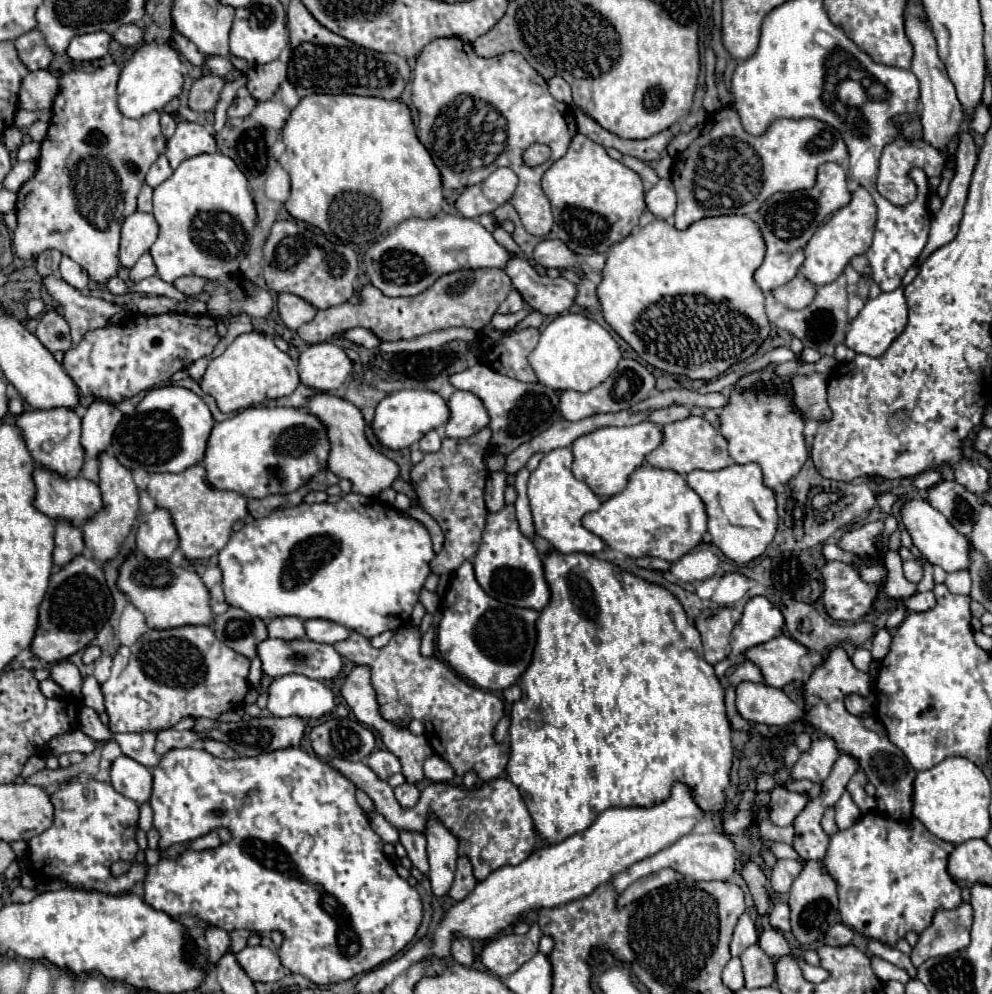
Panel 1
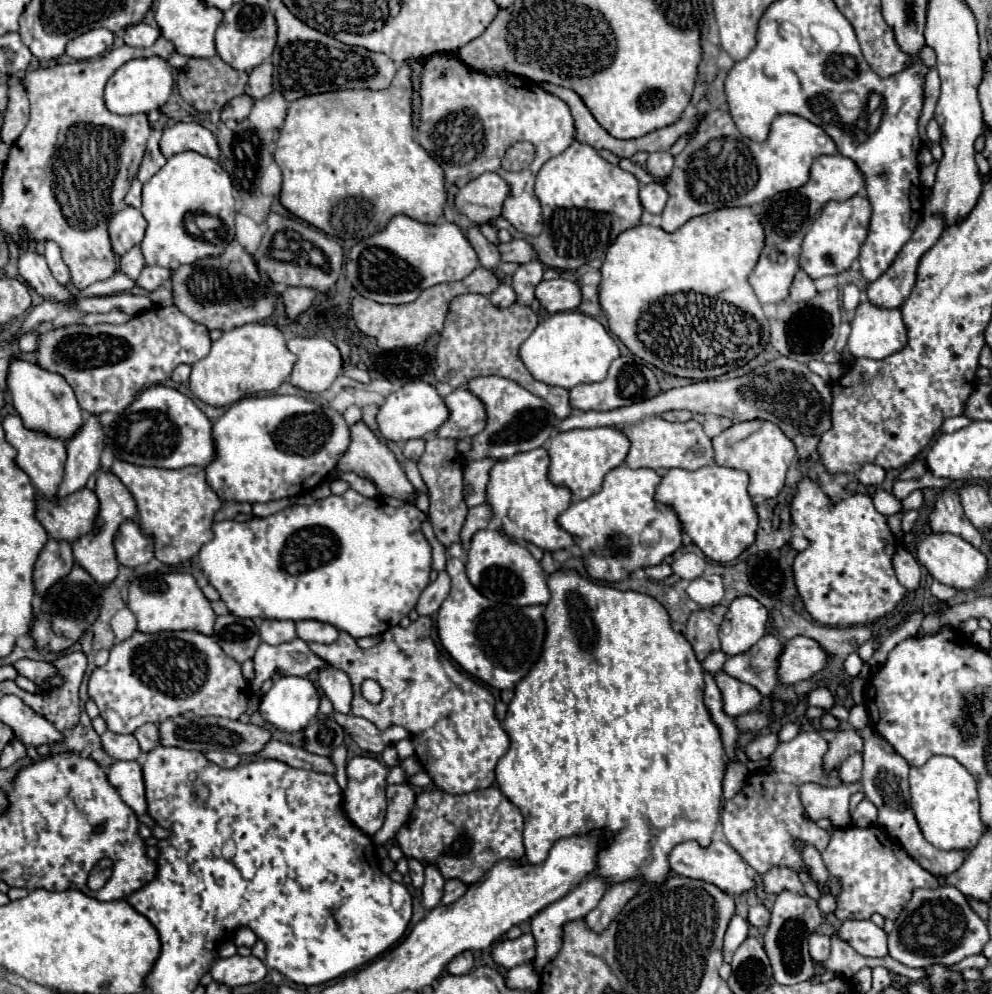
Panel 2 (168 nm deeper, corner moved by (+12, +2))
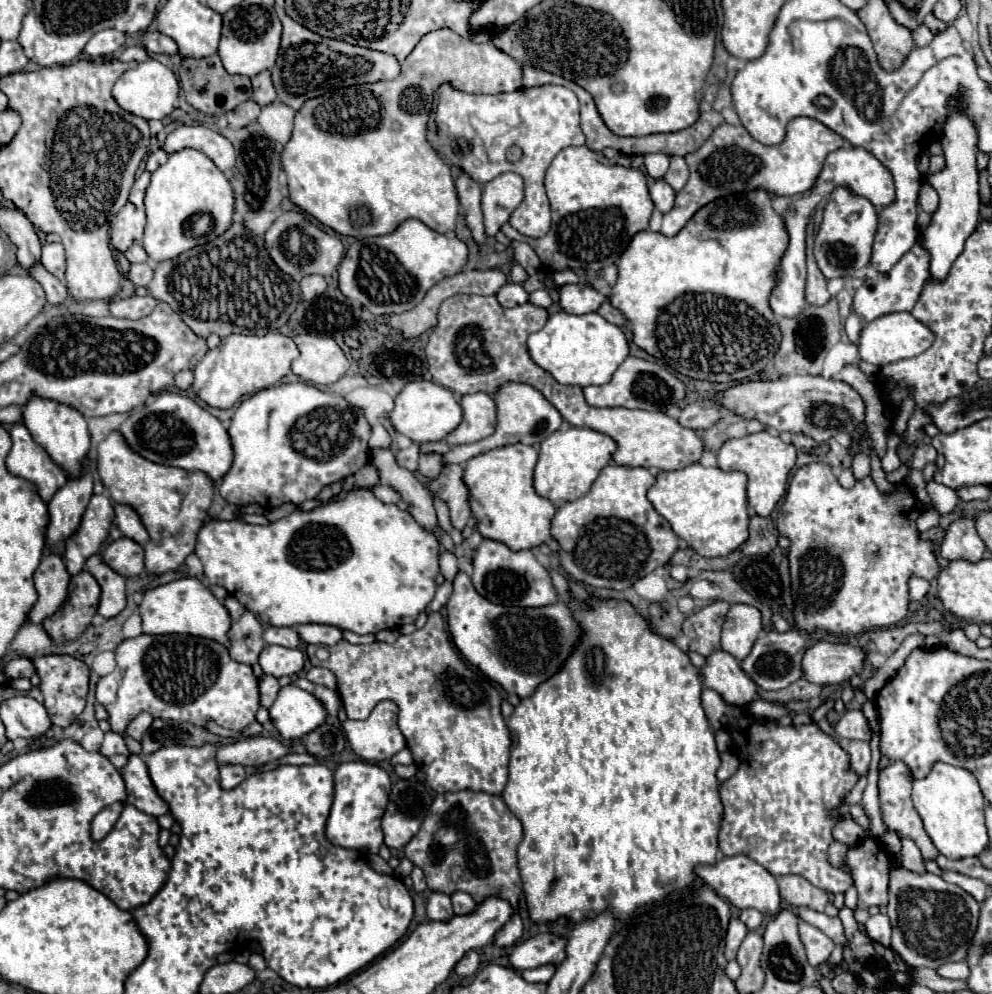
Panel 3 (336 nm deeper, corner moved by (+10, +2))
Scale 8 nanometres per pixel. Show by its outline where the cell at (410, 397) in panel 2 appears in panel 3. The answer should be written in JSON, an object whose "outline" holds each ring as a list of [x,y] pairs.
{"outline":[[[417,380],[417,382],[409,382],[395,398],[395,408],[389,414],[393,428],[399,434],[405,434],[407,438],[411,438],[417,444],[425,444],[425,442],[435,442],[435,440],[443,440],[451,430],[455,430],[461,422],[461,406],[455,400],[453,392],[429,382],[429,380]]]}

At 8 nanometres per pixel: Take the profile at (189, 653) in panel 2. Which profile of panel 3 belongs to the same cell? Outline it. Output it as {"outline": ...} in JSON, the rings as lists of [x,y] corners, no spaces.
{"outline":[[[147,636],[123,640],[115,650],[117,666],[97,682],[97,702],[109,714],[111,730],[125,734],[129,722],[139,712],[149,712],[161,720],[183,720],[203,726],[207,718],[219,726],[241,732],[255,722],[259,708],[259,688],[251,666],[229,658],[225,646],[215,640],[195,636]]]}

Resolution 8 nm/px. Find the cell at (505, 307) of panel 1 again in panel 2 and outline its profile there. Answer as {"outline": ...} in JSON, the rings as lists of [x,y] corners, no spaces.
{"outline":[[[499,284],[499,288],[489,296],[489,300],[499,308],[507,308],[517,300],[517,294],[509,284]]]}

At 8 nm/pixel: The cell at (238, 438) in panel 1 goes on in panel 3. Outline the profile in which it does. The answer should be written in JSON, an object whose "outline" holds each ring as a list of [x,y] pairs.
{"outline":[[[303,382],[279,384],[245,398],[231,418],[229,436],[235,456],[229,472],[217,482],[219,494],[235,506],[261,504],[263,508],[277,508],[283,502],[301,504],[307,498],[315,498],[325,486],[363,468],[369,462],[369,432],[367,422],[361,416],[357,416],[355,440],[345,440],[341,434],[327,436],[329,446],[319,448],[321,452],[317,456],[307,456],[293,448],[291,430],[297,418],[307,416],[317,408],[337,408],[339,412],[351,410],[341,396],[323,394],[315,386]]]}

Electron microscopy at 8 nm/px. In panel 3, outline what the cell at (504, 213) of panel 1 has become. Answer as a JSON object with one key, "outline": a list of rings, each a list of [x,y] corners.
{"outline":[[[587,146],[577,148],[565,148],[555,156],[551,162],[547,174],[545,174],[545,190],[551,198],[553,208],[553,226],[543,238],[527,238],[519,234],[509,224],[503,224],[501,232],[517,242],[527,242],[535,254],[541,258],[541,262],[547,268],[557,270],[601,270],[603,266],[611,266],[617,262],[617,258],[623,254],[625,246],[633,238],[633,234],[647,228],[647,222],[653,212],[653,202],[647,192],[647,178],[643,172],[635,168],[617,166],[611,160],[607,160],[601,152],[593,152]]]}

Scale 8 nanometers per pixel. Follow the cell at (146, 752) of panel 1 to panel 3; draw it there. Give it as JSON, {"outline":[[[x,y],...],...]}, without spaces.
{"outline":[[[107,732],[105,738],[103,738],[103,744],[101,744],[101,754],[103,756],[113,756],[113,754],[123,754],[123,756],[131,756],[127,744],[125,744],[125,738],[117,732]]]}

